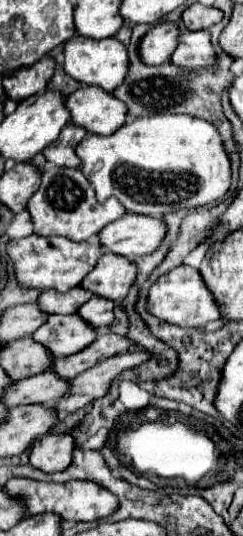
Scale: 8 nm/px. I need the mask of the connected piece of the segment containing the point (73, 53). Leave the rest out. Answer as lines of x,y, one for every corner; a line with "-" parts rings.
75,35
75,39
65,43
63,57
65,57
63,59
63,69
69,77
73,77
75,81
85,83
85,85
97,85
107,93
111,93
115,87
119,87
123,83
123,79
127,75
127,69
129,69
127,49
115,37
89,39
89,37

